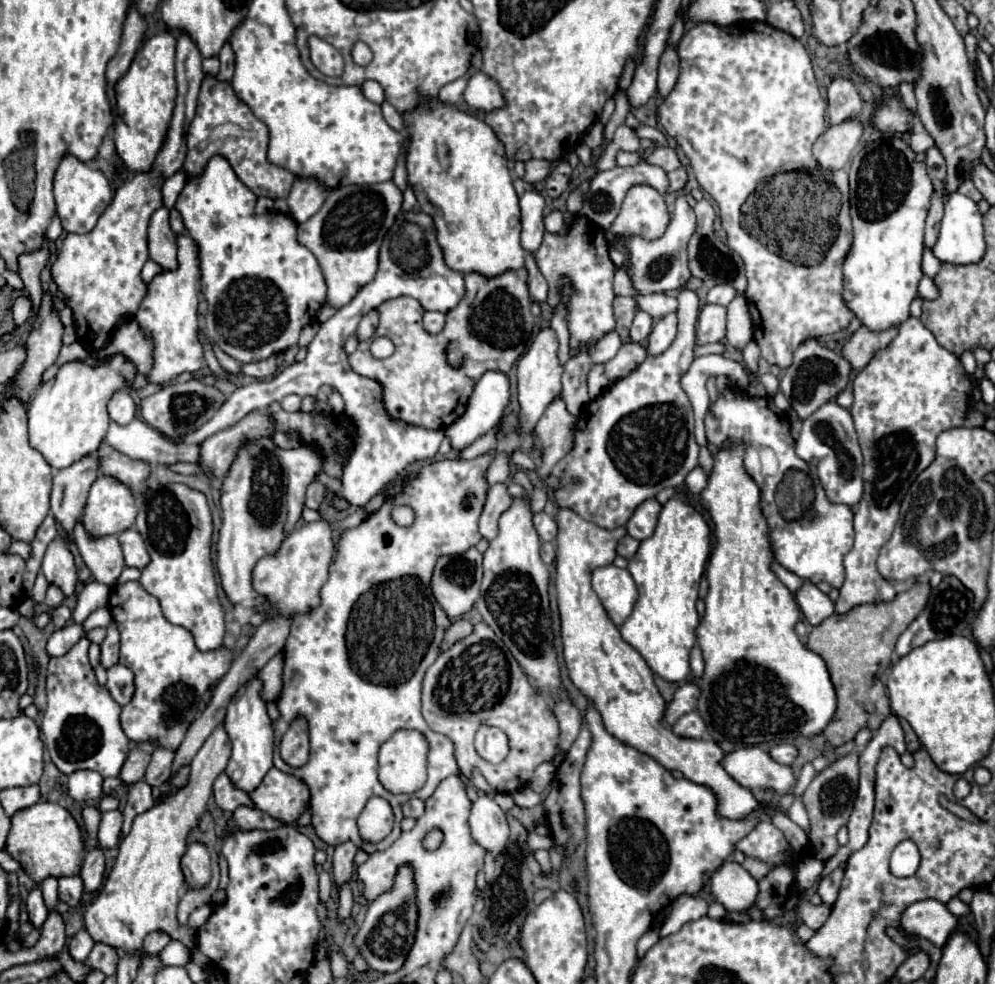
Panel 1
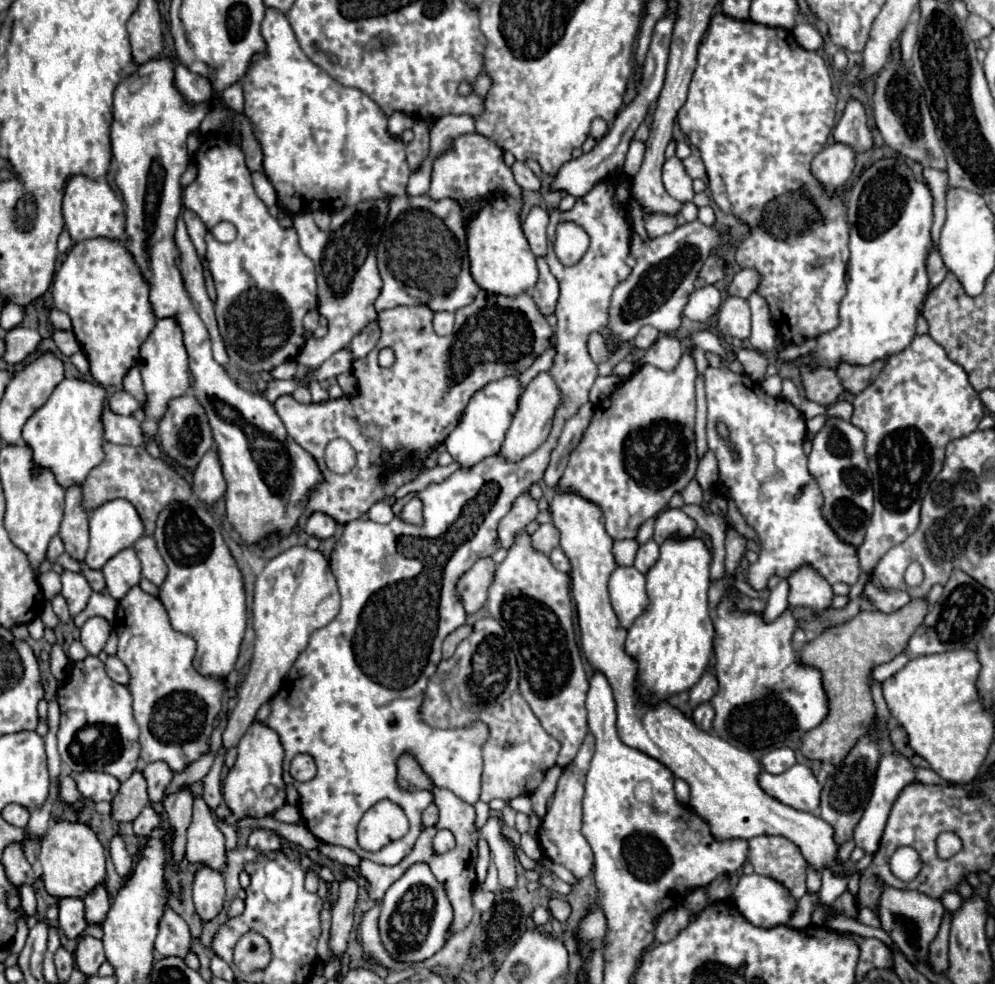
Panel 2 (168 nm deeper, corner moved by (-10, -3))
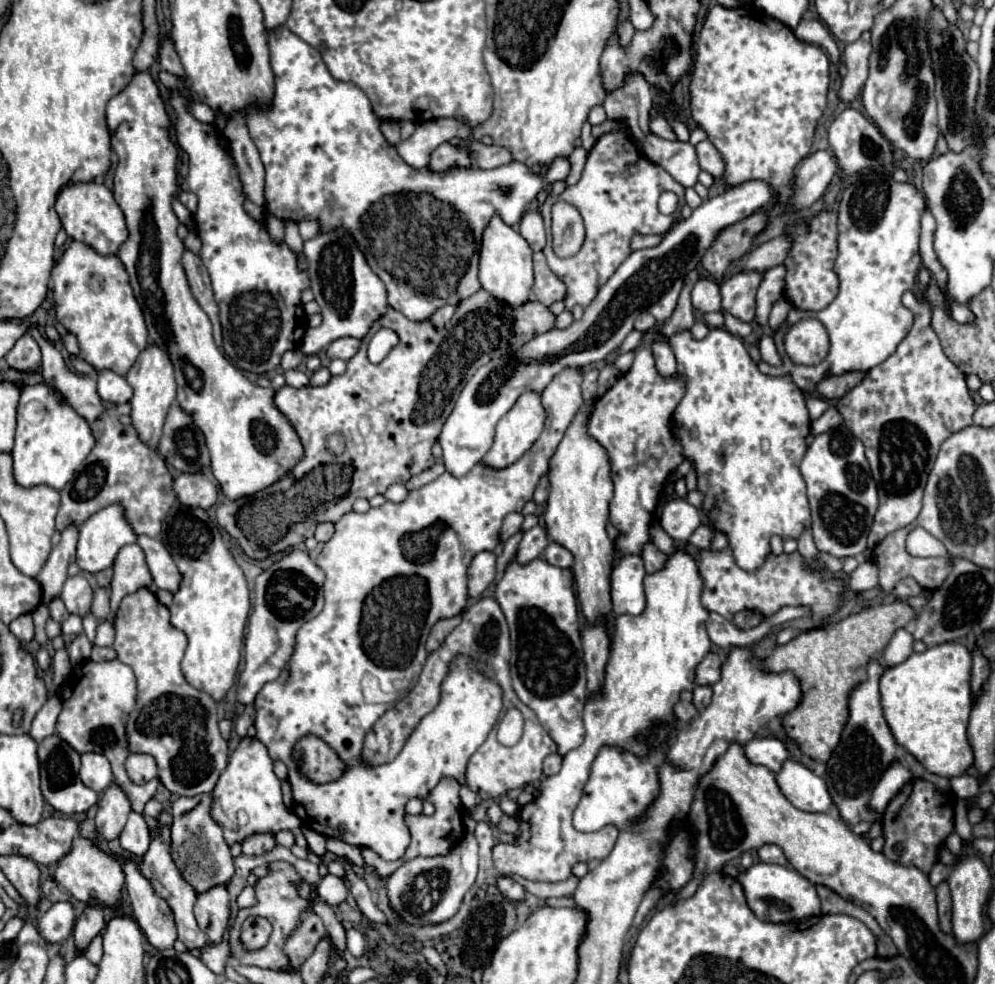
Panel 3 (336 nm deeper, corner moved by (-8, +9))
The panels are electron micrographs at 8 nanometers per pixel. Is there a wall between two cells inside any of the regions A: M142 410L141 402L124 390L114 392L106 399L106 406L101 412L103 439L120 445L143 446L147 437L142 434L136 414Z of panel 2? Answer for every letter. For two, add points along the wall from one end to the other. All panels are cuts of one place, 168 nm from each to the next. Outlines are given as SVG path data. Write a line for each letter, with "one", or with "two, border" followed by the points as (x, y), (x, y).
A: two, border (106, 406), (120, 415), (135, 416)

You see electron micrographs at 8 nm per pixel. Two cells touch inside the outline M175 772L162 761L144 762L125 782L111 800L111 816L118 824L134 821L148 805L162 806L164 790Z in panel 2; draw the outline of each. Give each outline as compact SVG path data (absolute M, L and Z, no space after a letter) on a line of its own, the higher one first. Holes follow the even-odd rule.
M162 761L144 762L140 769L147 783L147 794L151 805L162 806L164 790L173 780L175 772L172 772L169 766Z
M139 768L128 780L120 783L118 792L111 800L111 816L118 824L131 823L148 805L151 803L147 783Z

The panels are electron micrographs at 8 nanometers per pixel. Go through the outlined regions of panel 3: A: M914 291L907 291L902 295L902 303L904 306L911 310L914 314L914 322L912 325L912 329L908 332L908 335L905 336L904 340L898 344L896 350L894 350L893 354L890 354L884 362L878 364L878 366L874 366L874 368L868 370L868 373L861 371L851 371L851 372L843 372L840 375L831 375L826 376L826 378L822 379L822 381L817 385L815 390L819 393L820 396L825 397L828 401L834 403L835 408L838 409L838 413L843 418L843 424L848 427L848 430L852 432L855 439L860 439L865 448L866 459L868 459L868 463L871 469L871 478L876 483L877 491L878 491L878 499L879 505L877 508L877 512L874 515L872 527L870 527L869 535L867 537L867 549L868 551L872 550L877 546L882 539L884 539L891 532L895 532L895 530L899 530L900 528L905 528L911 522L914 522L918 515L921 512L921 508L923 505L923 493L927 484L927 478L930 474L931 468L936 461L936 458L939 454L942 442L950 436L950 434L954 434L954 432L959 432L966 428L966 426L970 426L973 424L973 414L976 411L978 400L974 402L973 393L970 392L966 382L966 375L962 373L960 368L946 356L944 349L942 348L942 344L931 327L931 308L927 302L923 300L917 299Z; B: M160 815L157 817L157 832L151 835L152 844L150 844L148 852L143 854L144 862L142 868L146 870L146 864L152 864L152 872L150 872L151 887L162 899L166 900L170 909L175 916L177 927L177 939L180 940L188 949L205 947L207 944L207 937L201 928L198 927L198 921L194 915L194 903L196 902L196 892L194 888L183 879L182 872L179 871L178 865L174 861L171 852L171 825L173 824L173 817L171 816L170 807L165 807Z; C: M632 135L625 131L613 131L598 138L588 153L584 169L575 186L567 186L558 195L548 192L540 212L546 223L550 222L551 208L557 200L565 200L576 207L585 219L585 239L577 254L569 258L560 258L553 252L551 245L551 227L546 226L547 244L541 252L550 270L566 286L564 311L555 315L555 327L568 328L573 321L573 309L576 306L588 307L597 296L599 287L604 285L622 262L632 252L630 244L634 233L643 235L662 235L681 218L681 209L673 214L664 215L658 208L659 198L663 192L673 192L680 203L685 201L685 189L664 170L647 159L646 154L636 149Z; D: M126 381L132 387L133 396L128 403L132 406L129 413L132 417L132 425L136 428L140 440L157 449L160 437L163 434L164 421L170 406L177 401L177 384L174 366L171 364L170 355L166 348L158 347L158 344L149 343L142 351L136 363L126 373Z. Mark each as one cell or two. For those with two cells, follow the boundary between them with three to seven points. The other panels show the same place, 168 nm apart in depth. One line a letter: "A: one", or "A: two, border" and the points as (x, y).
A: two, border (867, 373), (856, 385), (833, 402)
B: one
C: one
D: one

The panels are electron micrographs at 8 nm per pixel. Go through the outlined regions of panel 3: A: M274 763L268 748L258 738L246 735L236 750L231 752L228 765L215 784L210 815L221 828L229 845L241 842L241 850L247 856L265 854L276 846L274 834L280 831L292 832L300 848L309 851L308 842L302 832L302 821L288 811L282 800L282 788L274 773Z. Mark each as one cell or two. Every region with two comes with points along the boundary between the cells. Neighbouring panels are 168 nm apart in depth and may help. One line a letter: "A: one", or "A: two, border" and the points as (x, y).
A: two, border (273, 835), (270, 832), (256, 832), (249, 835), (241, 843)

